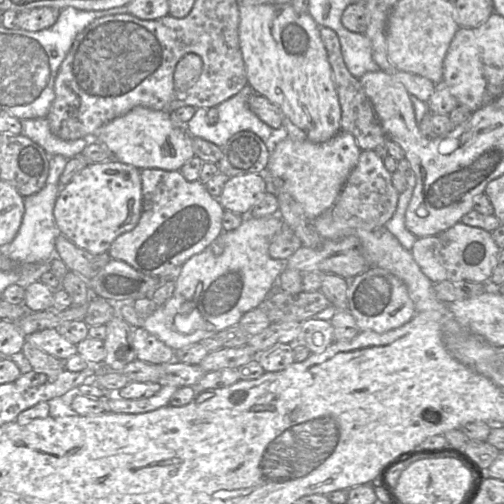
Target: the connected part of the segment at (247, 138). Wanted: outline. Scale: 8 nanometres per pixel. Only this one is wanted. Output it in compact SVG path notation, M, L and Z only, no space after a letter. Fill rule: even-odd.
M250 131L232 136L222 148L223 156L217 163L218 173L229 178L244 174L259 174L269 161L269 150L260 137Z

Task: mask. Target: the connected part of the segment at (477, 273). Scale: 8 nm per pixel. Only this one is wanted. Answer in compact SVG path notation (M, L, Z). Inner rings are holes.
M458 222L434 236L417 238L410 252L423 274L433 284L442 281L489 284L500 251L491 232Z

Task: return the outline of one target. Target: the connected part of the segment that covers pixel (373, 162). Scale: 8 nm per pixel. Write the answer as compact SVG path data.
M362 150L358 163L340 191L335 205L351 216L361 219L368 227L376 229L385 226L391 219L398 197L399 192L392 183L392 173L386 169L383 158L375 150Z

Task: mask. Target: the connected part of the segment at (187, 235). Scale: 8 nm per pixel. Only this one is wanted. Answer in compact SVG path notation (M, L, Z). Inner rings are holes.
M146 168L140 170L142 213L131 231L111 244L111 259L125 261L137 271L153 277L173 278L192 256L205 250L224 230L225 209L200 181L187 181L181 172Z

